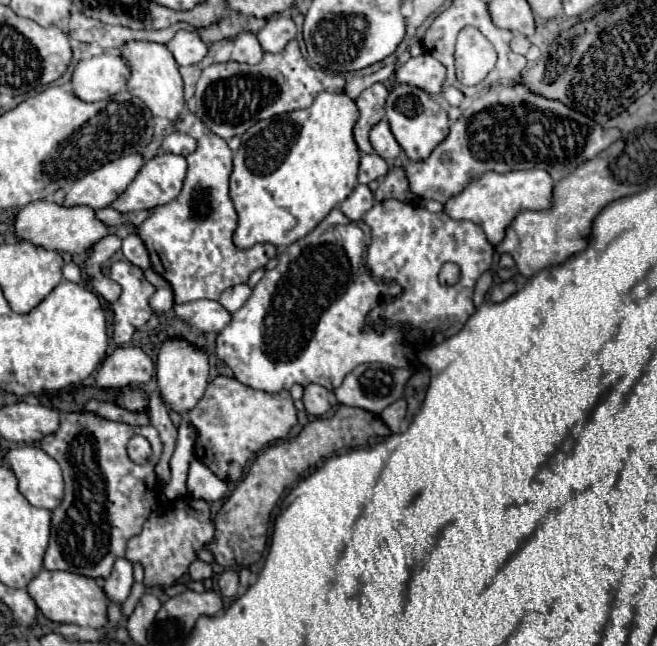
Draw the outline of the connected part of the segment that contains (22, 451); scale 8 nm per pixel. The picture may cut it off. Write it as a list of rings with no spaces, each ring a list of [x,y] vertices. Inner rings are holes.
[[[22,445],[8,451],[8,463],[18,477],[20,493],[34,505],[54,511],[64,497],[60,465],[40,447]]]

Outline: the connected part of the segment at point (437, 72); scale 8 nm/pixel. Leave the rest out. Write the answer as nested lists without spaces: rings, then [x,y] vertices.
[[[424,53],[420,57],[410,57],[402,67],[396,69],[398,85],[412,85],[430,95],[442,93],[442,85],[446,79],[446,69],[440,61]]]

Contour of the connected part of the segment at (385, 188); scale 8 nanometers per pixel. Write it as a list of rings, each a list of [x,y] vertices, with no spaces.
[[[390,167],[388,173],[382,177],[382,183],[374,195],[376,195],[376,201],[384,201],[390,197],[408,201],[408,203],[416,201],[416,195],[408,187],[408,177],[404,167]]]

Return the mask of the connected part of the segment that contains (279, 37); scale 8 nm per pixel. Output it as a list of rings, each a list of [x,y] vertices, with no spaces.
[[[280,15],[276,19],[268,19],[266,25],[258,31],[258,41],[264,51],[280,53],[290,39],[296,37],[296,25],[290,15]]]

